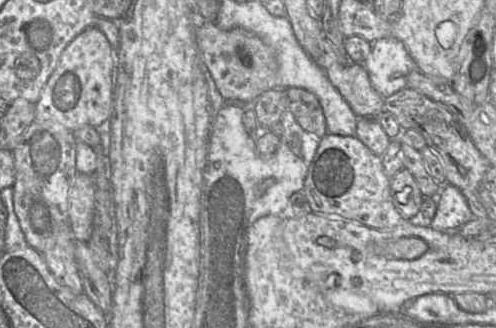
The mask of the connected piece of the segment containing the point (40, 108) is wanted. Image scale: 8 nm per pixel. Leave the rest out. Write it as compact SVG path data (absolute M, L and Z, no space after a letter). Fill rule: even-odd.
M90 26L77 35L62 52L57 67L44 85L35 104L36 122L53 121L70 131L83 126L97 127L112 115L115 55L105 34Z

